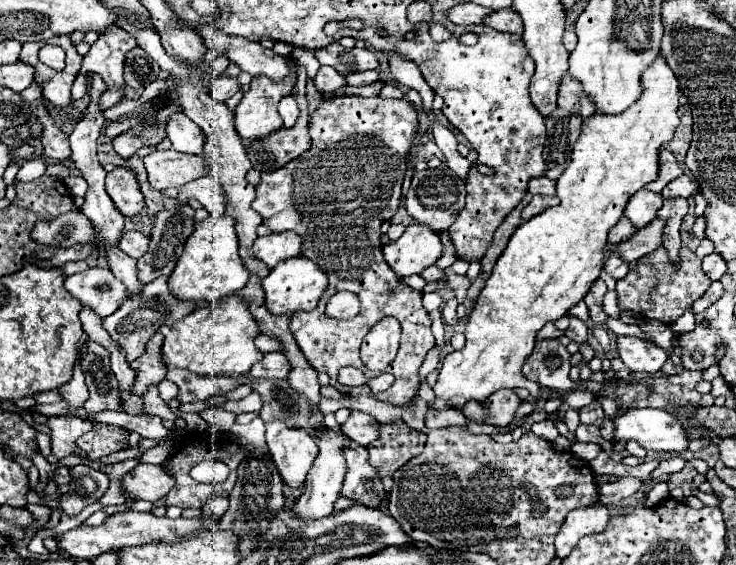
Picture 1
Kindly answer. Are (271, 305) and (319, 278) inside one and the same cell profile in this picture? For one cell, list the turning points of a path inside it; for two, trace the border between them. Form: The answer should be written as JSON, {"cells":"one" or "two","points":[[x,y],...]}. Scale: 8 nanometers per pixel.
{"cells":"one","points":[[282,309],[301,279]]}

